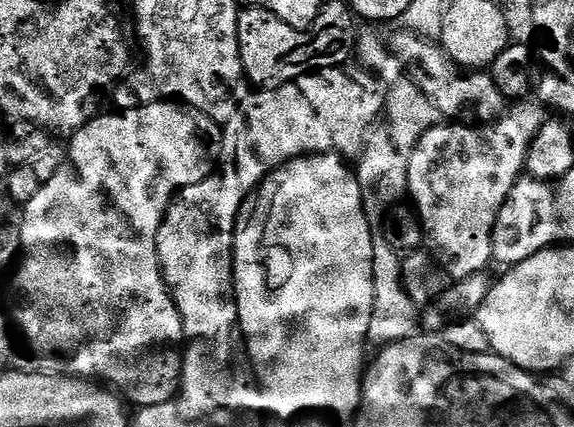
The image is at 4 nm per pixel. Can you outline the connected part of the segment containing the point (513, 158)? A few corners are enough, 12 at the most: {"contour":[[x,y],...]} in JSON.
{"contour":[[547,118],[439,124],[408,160],[408,198],[451,279],[494,256],[492,228]]}

